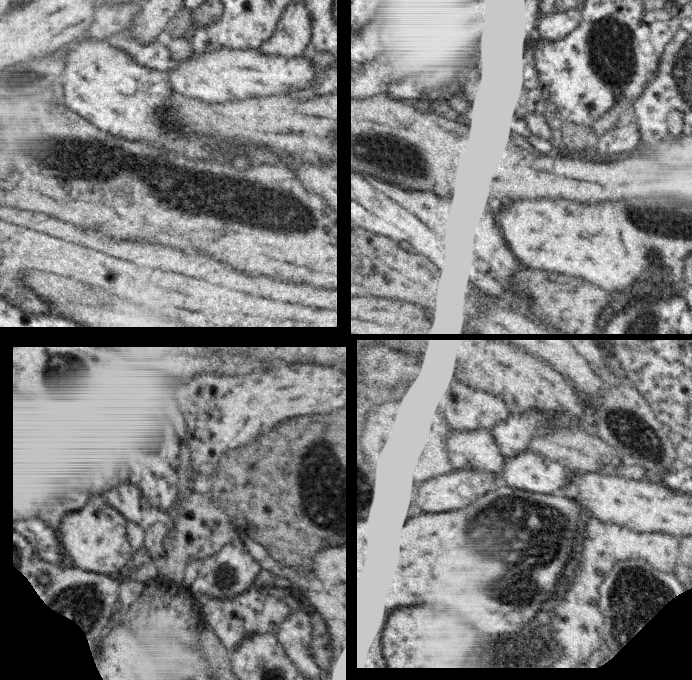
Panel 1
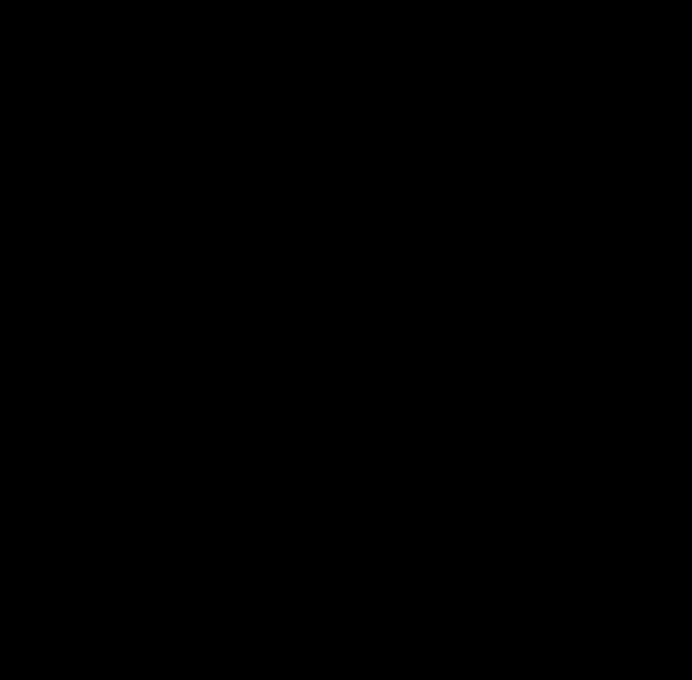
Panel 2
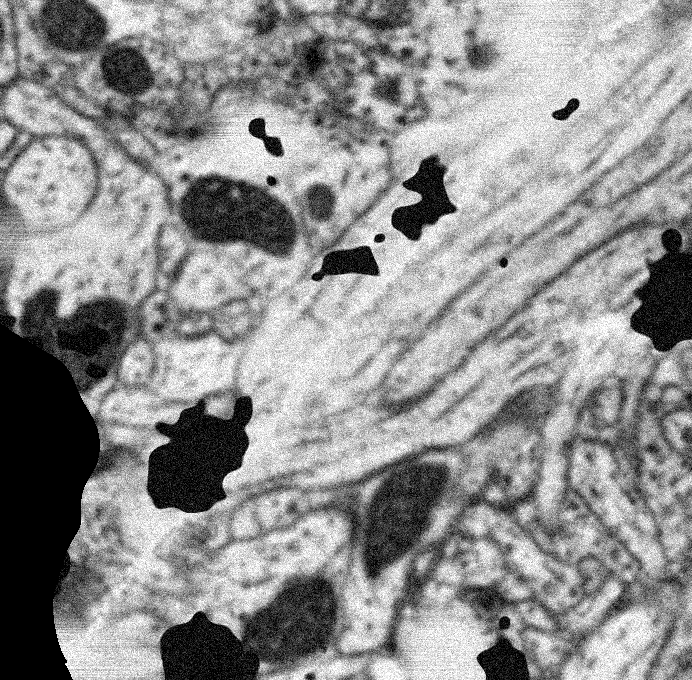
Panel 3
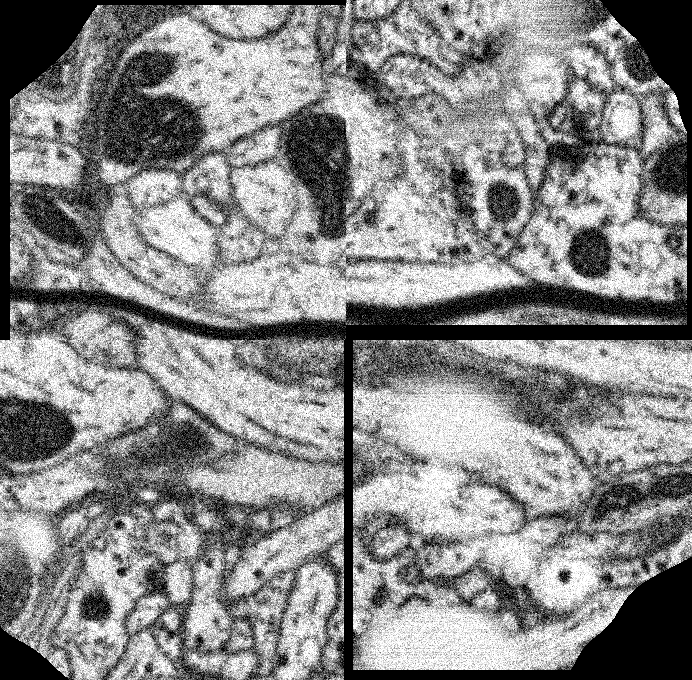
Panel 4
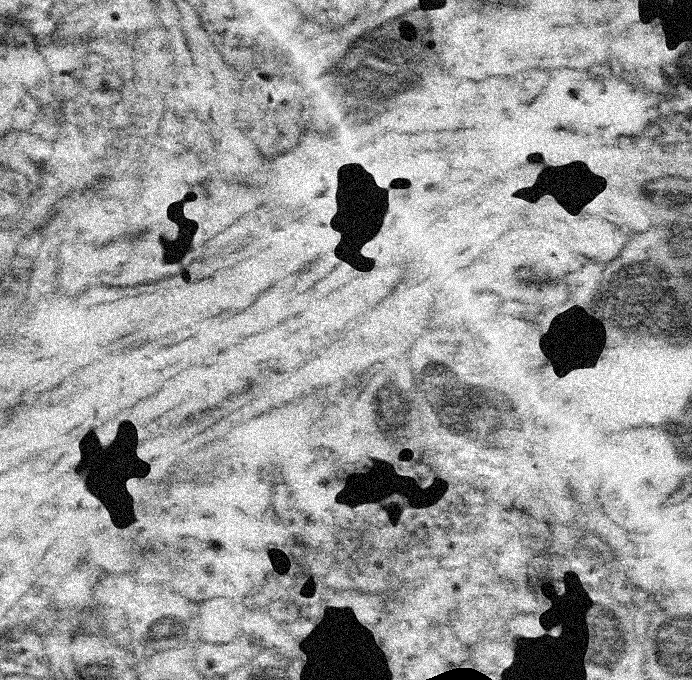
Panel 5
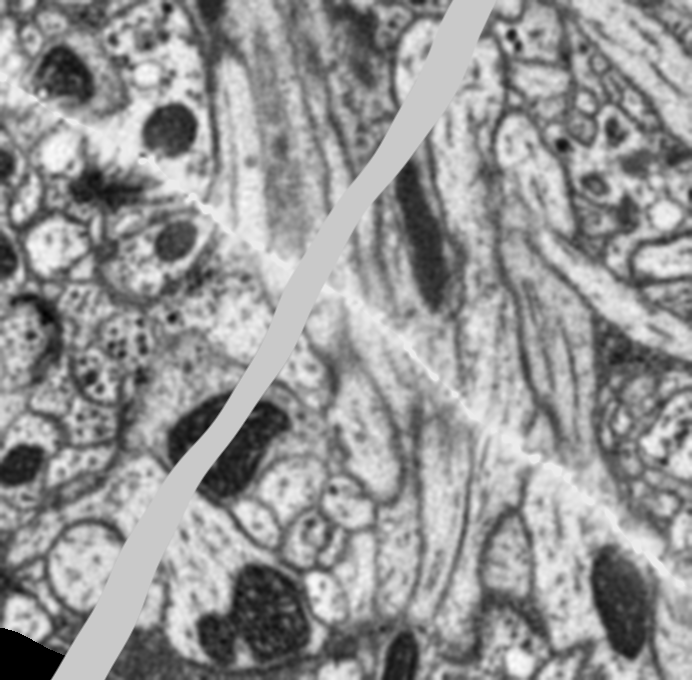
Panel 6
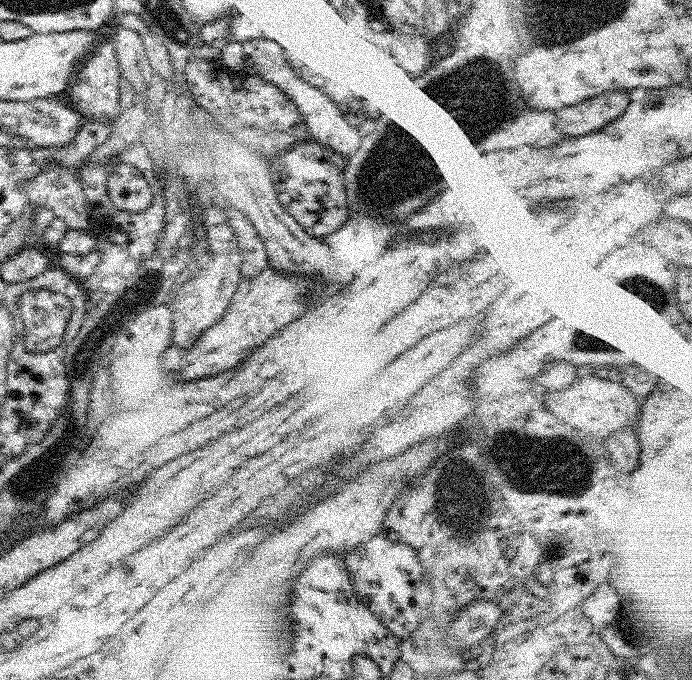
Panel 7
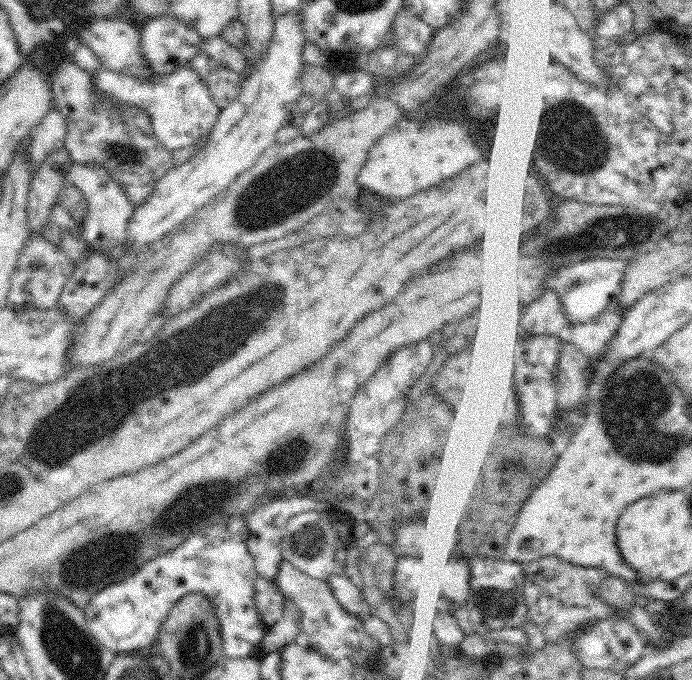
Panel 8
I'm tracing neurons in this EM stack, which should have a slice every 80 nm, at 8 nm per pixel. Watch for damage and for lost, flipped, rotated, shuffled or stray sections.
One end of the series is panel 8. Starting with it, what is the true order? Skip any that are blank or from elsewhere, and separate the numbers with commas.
8, 1, 6, 4, 3, 5, 7

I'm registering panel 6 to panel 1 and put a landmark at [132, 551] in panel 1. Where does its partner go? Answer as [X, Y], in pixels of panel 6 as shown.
[64, 279]

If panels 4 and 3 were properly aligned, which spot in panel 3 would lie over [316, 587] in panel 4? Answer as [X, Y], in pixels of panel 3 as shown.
[600, 478]

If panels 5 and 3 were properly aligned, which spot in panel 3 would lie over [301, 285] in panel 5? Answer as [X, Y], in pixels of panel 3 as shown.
[445, 285]

